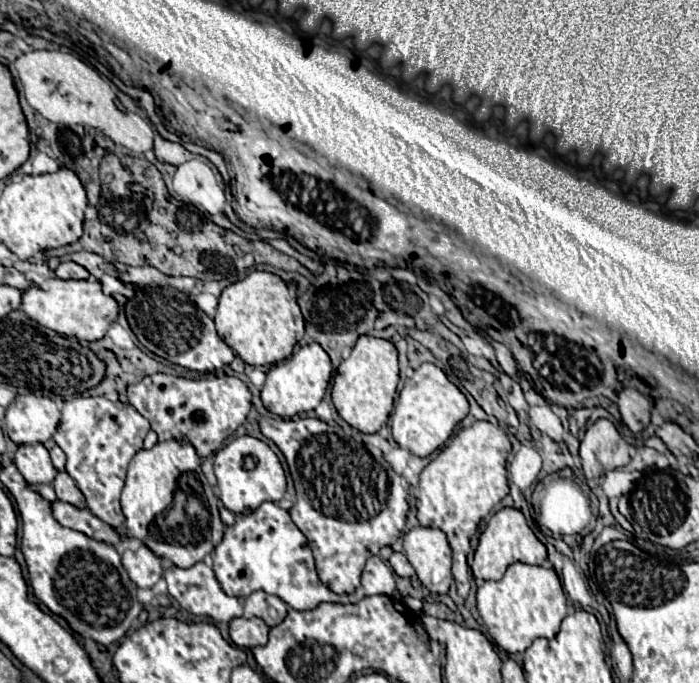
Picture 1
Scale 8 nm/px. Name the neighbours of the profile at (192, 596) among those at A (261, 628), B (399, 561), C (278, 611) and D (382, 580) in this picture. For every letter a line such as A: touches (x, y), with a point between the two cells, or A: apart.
A: touches (234, 618)
B: apart
C: touches (243, 607)
D: touches (221, 586)

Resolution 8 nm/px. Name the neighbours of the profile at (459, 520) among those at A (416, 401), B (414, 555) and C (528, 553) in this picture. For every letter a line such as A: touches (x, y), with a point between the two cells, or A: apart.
A: touches (449, 438)
B: touches (448, 544)
C: touches (469, 567)

